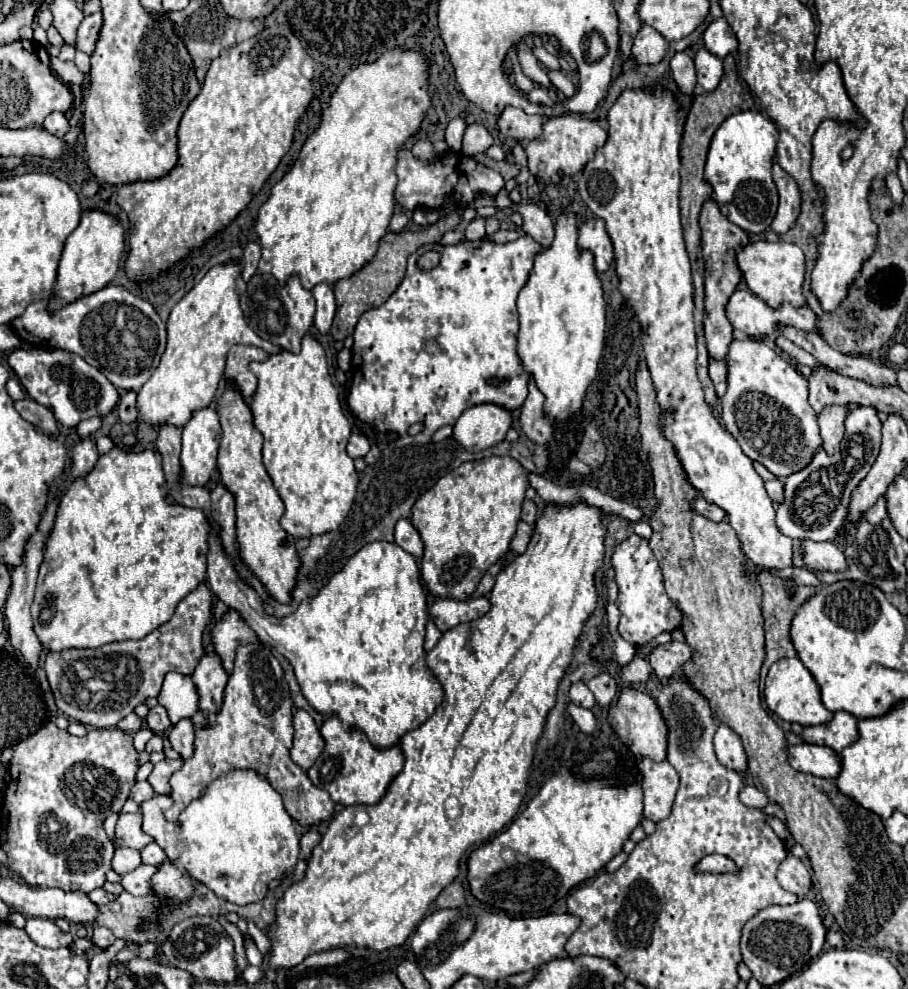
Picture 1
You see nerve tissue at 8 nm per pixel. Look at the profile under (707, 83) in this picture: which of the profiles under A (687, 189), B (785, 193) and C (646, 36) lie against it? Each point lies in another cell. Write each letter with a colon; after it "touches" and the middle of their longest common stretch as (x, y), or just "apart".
A: touches (719, 82)
B: apart
C: apart

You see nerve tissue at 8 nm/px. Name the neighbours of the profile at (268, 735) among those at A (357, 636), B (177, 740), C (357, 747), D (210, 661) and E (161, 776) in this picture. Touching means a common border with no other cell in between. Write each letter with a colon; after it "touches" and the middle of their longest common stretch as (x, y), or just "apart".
A: touches (266, 643)
B: touches (193, 740)
C: touches (321, 788)
D: touches (222, 698)
E: touches (172, 775)

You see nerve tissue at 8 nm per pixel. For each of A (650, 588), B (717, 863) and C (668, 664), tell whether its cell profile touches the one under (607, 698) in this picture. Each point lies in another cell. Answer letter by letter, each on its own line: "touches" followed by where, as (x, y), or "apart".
A: apart
B: apart
C: apart

